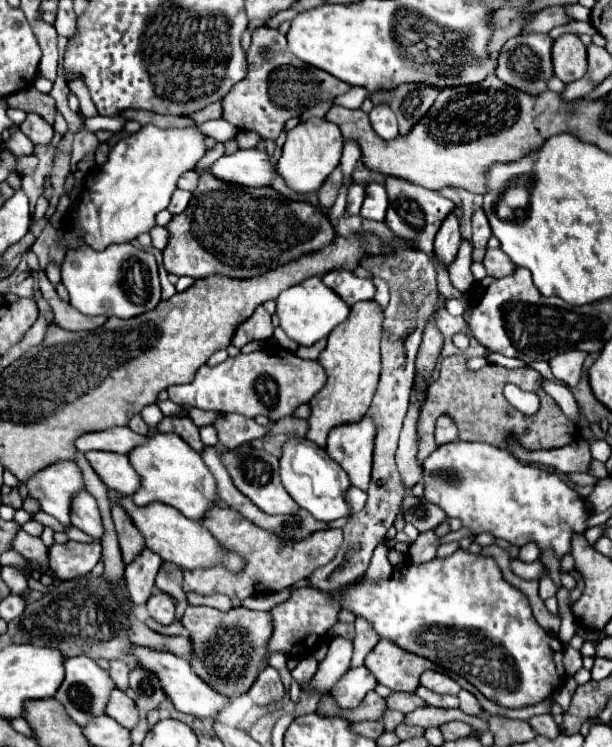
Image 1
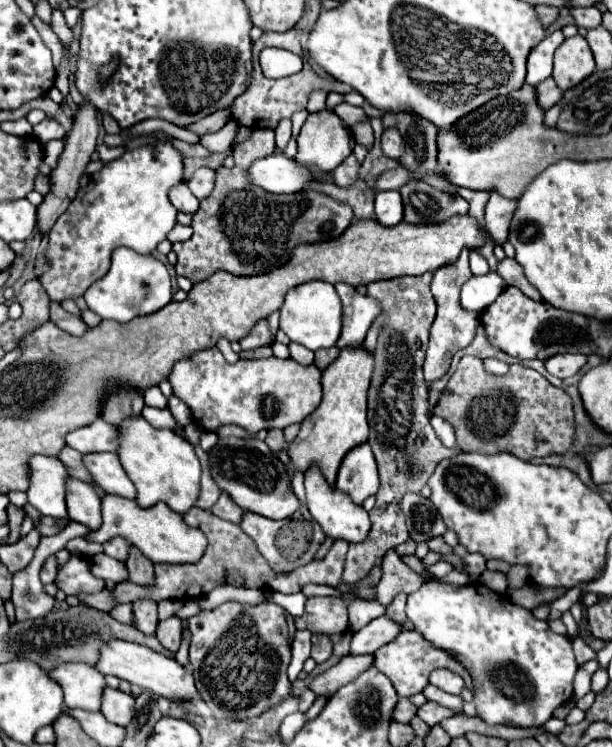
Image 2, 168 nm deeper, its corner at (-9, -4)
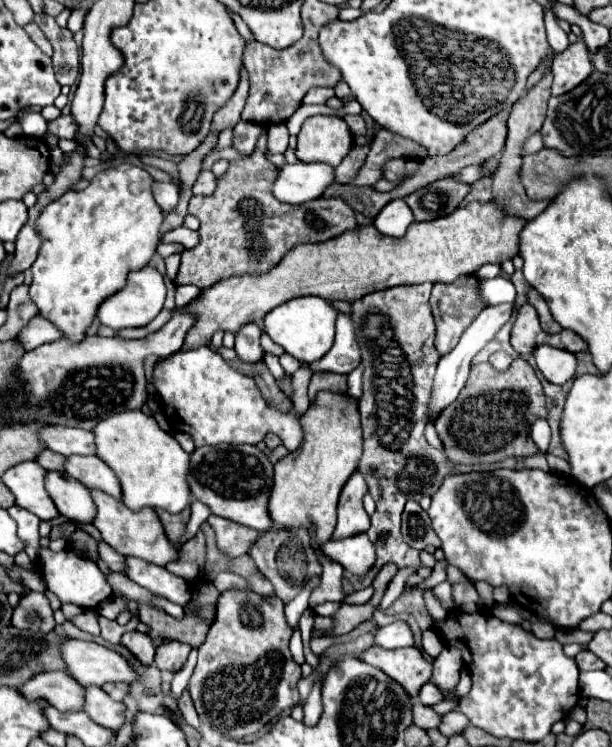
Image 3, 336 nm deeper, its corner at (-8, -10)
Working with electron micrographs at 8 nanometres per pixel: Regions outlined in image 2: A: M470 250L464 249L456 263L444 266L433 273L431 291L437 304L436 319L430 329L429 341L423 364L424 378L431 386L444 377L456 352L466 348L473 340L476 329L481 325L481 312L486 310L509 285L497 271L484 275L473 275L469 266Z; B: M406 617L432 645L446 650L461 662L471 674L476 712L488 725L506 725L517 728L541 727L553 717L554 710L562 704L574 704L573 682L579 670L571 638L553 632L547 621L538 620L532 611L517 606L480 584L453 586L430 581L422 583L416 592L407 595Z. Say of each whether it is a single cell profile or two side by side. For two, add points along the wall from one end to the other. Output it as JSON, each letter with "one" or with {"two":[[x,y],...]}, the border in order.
{"A":{"two":[[473,275],[460,288],[460,303],[466,309],[480,313]]},"B":"one"}

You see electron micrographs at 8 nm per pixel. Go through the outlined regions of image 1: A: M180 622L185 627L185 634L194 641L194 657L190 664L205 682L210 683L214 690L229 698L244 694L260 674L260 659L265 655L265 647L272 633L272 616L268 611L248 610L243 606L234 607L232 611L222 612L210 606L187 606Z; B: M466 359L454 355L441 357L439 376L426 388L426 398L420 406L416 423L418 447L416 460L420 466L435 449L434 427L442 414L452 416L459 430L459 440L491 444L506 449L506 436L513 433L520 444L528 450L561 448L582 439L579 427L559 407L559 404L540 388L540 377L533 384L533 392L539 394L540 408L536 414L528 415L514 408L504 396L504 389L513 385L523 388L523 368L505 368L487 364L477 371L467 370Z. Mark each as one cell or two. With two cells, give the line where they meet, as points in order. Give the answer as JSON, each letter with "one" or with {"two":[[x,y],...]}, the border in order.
{"A":"one","B":"one"}

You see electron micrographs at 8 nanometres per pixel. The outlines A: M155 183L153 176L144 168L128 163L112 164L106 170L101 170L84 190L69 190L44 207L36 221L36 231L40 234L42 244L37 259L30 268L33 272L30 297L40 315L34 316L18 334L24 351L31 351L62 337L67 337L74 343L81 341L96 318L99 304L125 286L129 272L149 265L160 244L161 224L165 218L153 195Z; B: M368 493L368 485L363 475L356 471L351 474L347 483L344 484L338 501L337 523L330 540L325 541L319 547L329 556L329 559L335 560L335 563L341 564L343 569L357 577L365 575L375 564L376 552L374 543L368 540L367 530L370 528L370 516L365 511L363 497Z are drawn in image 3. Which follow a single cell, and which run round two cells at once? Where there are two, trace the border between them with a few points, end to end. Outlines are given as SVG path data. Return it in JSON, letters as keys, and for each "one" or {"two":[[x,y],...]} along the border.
{"A":{"two":[[40,315],[44,315],[64,336]]},"B":{"two":[[365,532],[360,531],[341,538],[332,537]]}}

